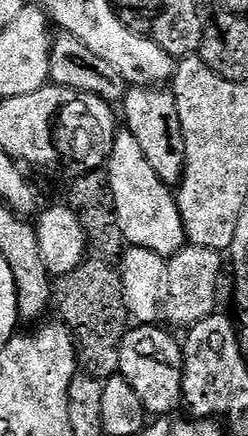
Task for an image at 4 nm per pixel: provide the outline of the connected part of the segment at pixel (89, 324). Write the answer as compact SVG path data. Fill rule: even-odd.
M85 259L71 274L56 277L55 304L61 307L60 319L73 336L78 369L102 382L118 375L121 371L119 350L131 324L120 271L105 260Z

